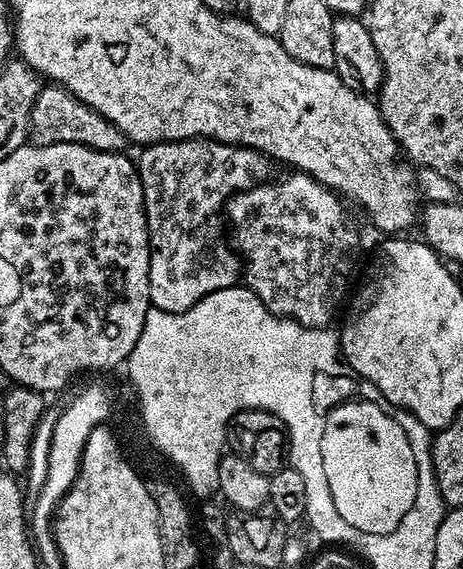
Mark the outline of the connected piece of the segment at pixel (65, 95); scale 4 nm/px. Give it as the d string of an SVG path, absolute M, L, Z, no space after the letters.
M58 83L44 84L37 95L32 107L29 141L33 145L73 143L106 153L123 153L129 145L127 137L116 125L93 111L93 107L81 103L81 99Z

